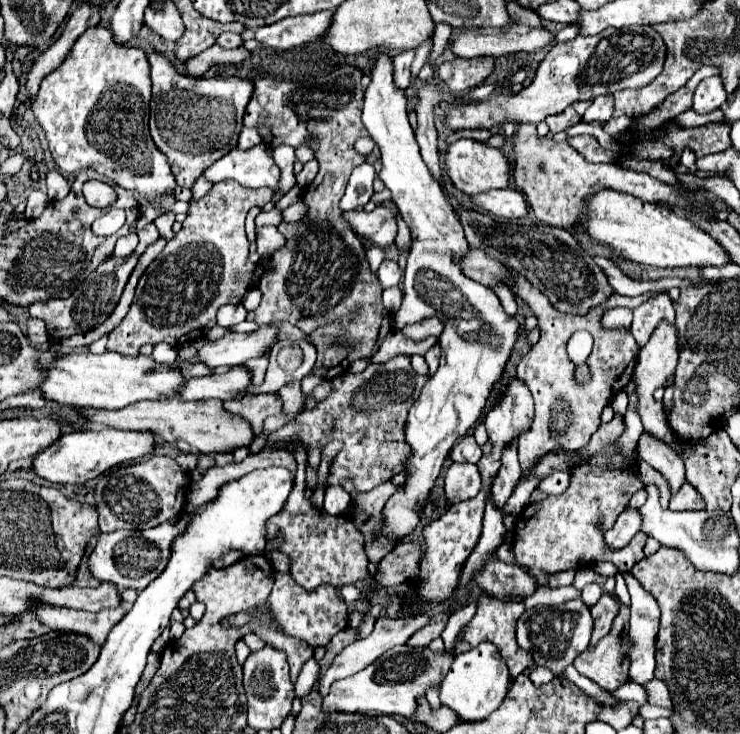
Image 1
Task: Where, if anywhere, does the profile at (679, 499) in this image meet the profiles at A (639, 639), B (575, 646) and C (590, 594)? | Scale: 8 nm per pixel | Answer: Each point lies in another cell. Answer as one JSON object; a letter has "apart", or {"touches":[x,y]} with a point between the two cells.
{"A":"apart","B":"apart","C":"apart"}

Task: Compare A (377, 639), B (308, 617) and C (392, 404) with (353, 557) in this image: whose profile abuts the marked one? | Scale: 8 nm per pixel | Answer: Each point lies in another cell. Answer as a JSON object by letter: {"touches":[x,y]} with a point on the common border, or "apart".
{"A":"apart","B":{"touches":[314,587]},"C":{"touches":[293,441]}}

